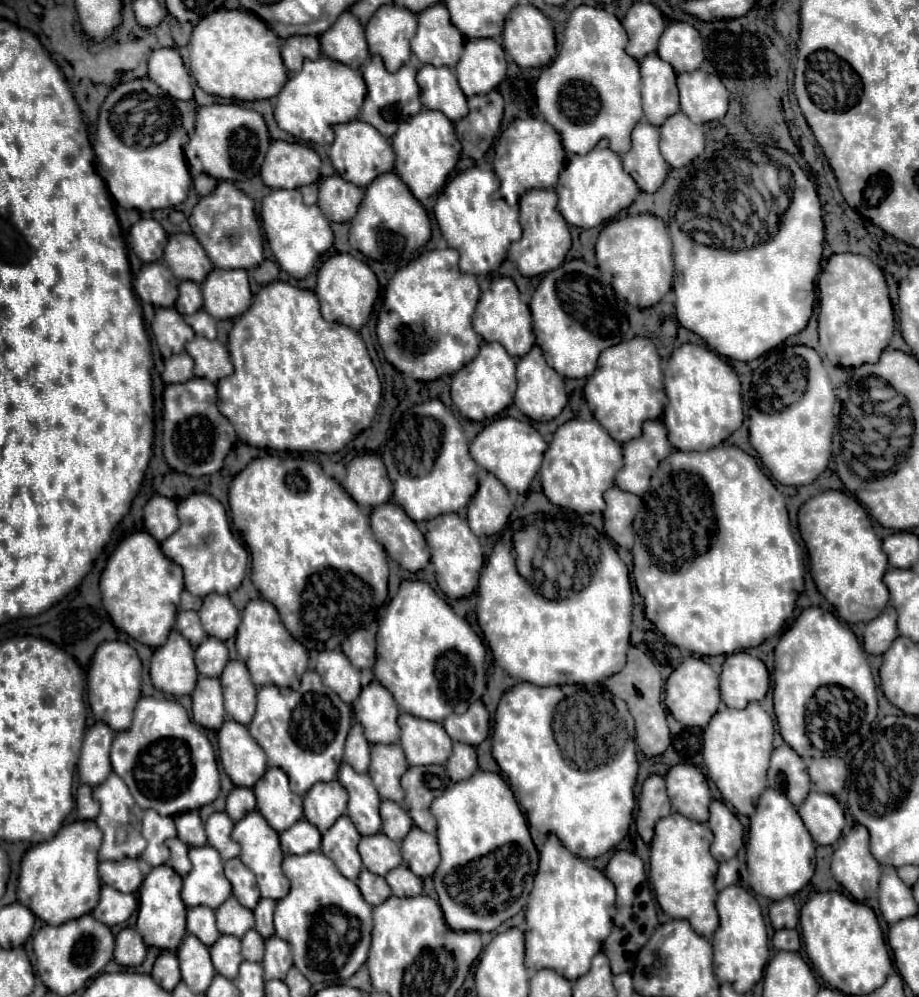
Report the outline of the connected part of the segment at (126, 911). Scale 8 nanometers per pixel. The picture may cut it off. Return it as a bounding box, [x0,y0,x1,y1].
[91,885,137,927]

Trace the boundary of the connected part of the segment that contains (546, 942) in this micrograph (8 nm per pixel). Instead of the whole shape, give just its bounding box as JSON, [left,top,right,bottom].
[525,835,615,981]

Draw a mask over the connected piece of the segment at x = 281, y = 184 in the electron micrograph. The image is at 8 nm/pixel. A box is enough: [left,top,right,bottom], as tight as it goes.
[261,141,321,189]

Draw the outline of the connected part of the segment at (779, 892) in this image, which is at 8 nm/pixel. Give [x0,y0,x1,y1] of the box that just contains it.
[745,791,815,901]

